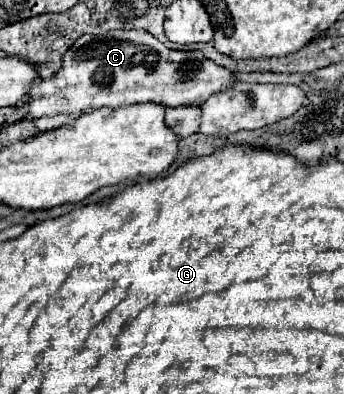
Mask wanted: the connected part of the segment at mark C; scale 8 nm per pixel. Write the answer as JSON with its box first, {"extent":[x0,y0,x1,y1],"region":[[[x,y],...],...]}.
{"extent":[29,31,233,119],"region":[[[109,31],[107,35],[83,35],[73,47],[65,53],[63,67],[37,87],[33,87],[33,103],[29,107],[29,119],[37,119],[43,115],[83,115],[91,109],[101,107],[121,107],[131,103],[159,103],[163,107],[179,107],[179,105],[201,105],[209,95],[223,91],[233,85],[233,75],[229,69],[215,65],[209,59],[201,59],[201,51],[173,51],[163,45],[159,39],[149,35],[147,31]]]}

